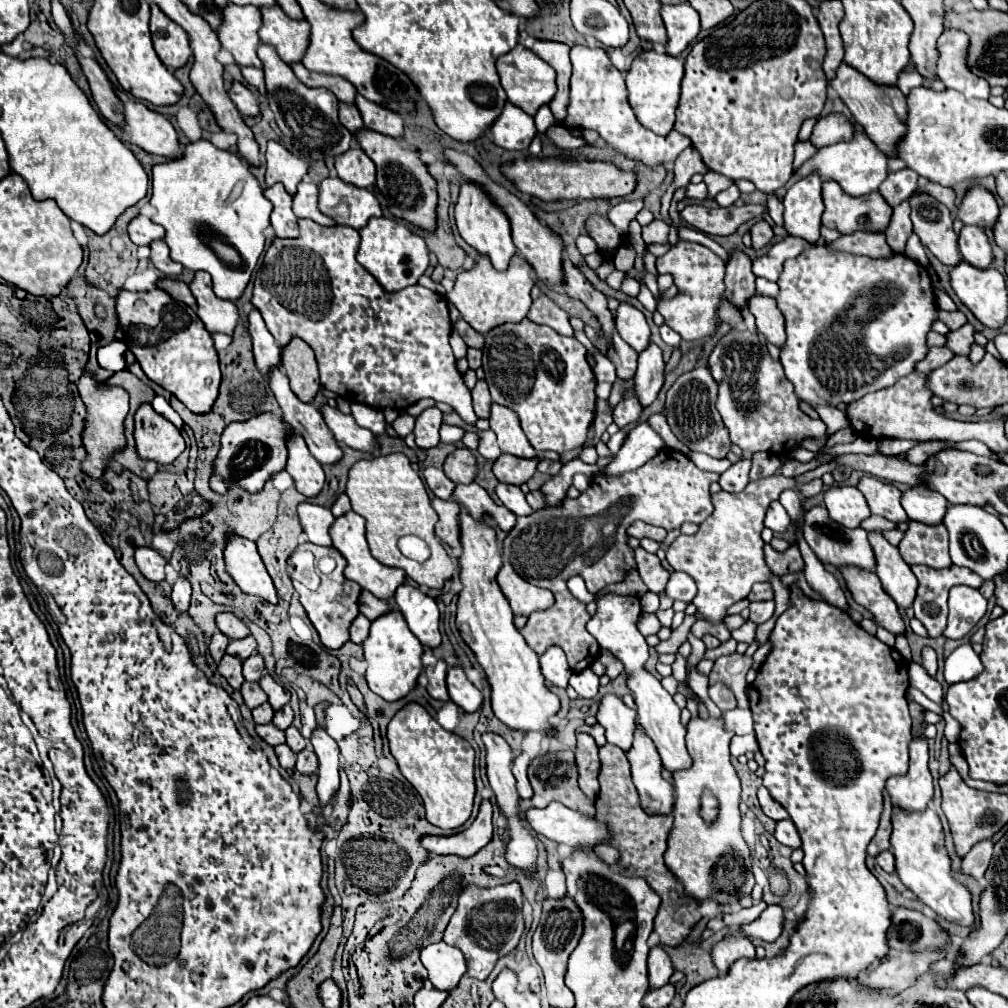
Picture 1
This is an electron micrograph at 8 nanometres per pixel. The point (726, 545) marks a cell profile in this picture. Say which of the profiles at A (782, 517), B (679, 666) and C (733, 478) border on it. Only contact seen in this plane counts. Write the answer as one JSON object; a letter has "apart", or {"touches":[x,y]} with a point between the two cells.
{"A":{"touches":[767,510]},"B":"apart","C":{"touches":[738,491]}}

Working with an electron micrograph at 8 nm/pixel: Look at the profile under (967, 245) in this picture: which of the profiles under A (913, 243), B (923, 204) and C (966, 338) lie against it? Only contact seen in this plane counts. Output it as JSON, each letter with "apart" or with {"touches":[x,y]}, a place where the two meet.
{"A":"apart","B":{"touches":[959,248]},"C":"apart"}

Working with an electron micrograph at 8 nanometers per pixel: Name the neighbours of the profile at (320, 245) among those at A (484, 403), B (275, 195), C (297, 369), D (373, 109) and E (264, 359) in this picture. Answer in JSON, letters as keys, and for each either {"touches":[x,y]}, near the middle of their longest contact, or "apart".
{"A":{"touches":[472,405]},"B":{"touches":[294,237]},"C":{"touches":[312,352]},"D":"apart","E":{"touches":[267,327]}}

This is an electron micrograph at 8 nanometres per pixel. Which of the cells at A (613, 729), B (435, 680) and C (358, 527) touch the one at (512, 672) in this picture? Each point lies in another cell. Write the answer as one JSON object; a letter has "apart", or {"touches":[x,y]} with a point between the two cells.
{"A":"apart","B":"apart","C":"apart"}

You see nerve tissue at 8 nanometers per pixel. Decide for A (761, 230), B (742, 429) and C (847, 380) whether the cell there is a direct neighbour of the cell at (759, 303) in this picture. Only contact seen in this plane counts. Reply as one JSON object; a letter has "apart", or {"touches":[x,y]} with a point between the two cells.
{"A":"apart","B":{"touches":[762,336]},"C":{"touches":[784,322]}}

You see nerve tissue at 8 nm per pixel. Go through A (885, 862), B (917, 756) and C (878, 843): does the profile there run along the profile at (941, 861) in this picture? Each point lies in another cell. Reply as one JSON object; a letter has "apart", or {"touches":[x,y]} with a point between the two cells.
{"A":{"touches":[894,859]},"B":{"touches":[909,811]},"C":{"touches":[890,835]}}

